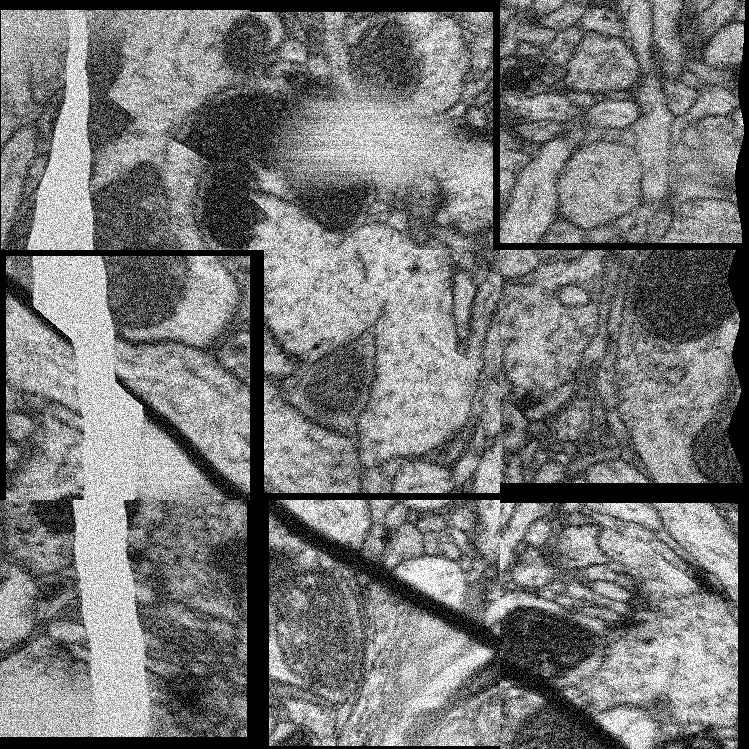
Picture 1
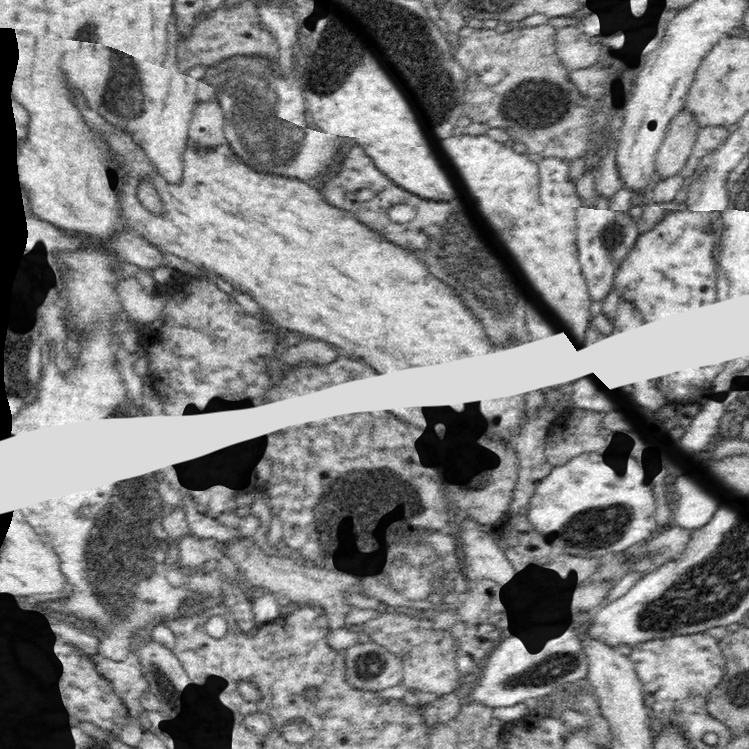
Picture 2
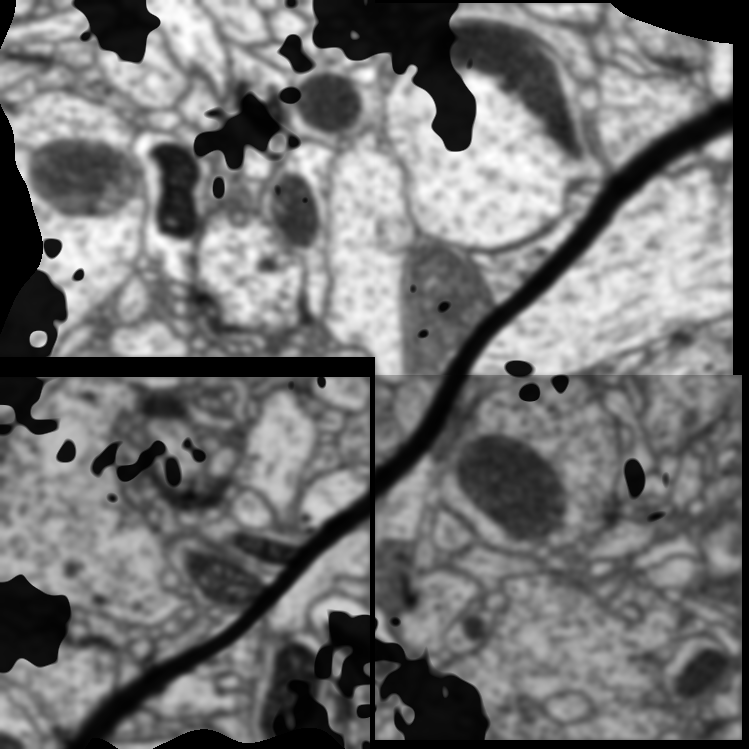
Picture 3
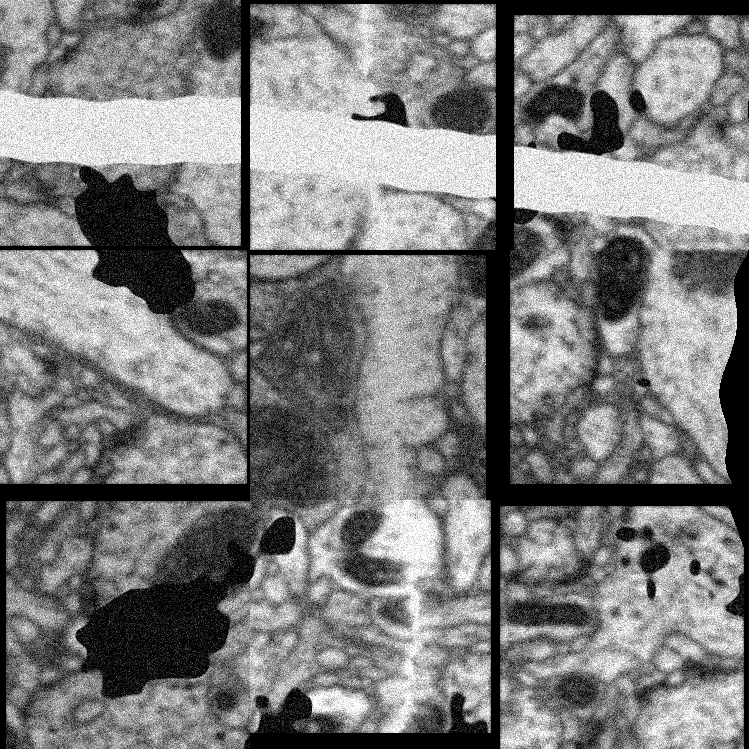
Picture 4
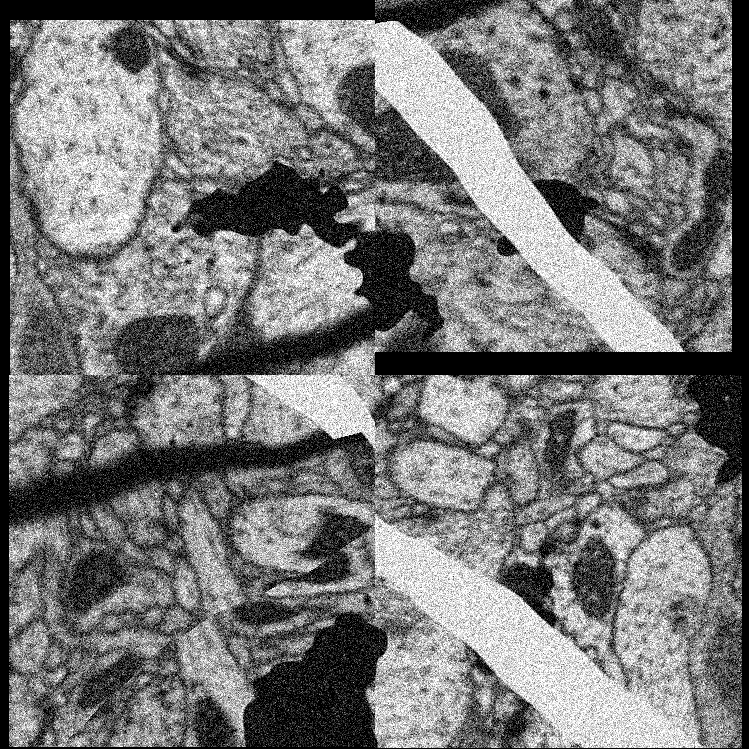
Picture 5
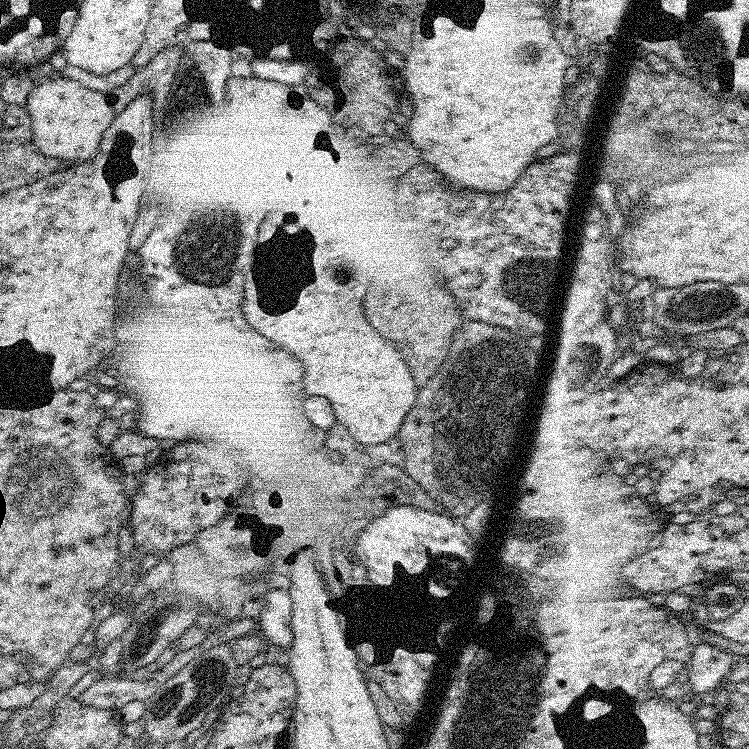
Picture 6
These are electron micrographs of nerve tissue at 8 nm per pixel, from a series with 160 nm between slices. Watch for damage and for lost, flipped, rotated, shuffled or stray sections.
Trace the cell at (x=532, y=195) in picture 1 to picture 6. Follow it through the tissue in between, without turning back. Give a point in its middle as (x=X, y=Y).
(x=109, y=31)

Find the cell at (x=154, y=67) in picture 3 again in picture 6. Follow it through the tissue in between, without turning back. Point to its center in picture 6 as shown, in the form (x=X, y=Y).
(x=64, y=119)

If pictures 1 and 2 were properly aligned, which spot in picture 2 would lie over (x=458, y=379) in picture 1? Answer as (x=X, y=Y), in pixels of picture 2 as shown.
(x=564, y=288)

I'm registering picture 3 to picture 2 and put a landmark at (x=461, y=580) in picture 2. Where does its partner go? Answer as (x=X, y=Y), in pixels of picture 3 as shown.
(x=414, y=534)

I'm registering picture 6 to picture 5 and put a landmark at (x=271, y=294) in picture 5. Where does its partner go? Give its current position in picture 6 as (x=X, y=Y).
(x=609, y=256)

